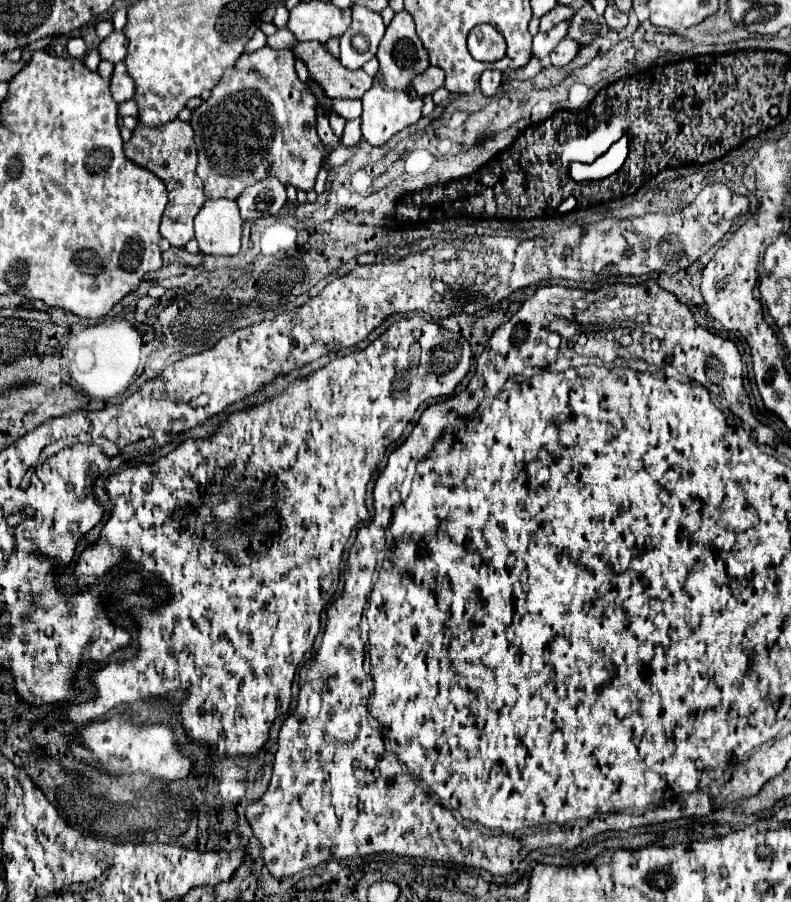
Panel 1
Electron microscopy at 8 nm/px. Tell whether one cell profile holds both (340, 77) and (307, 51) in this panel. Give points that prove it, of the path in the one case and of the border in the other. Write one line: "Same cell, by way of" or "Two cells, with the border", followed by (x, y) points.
Same cell, by way of (315, 60)

